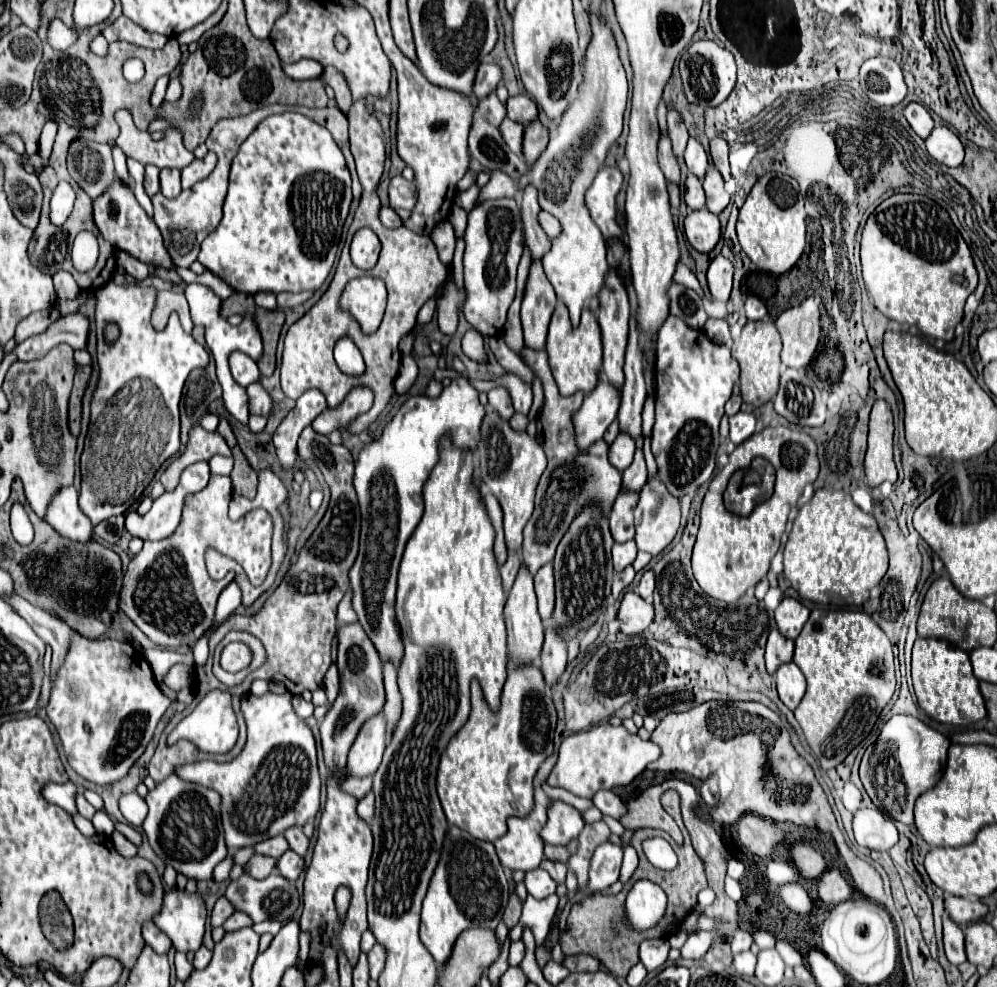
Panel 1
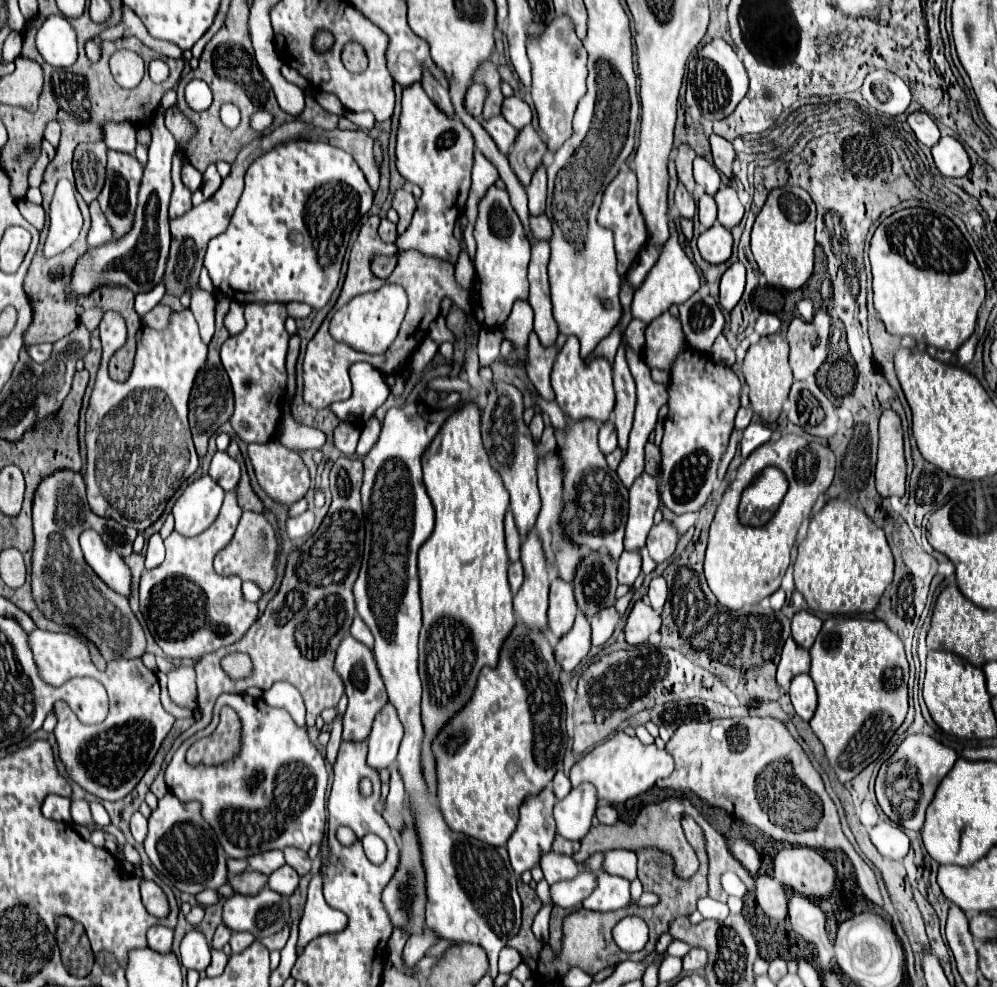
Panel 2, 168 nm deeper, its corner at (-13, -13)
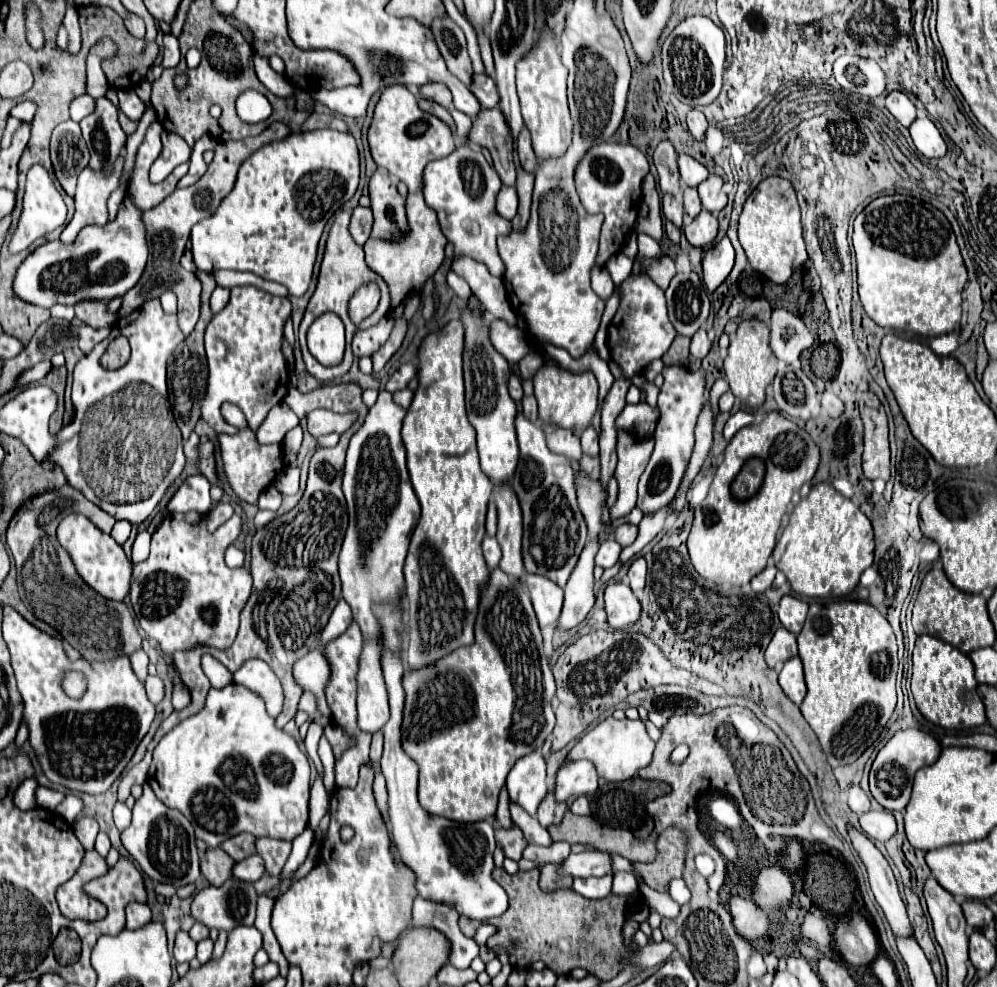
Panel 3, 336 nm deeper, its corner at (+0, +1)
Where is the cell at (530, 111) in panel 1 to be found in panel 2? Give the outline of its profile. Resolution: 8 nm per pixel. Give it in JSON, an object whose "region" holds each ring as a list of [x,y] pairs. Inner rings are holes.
{"region":[[[509,96],[503,102],[503,112],[501,116],[515,128],[521,130],[523,126],[527,126],[531,122],[531,108],[517,96]]]}

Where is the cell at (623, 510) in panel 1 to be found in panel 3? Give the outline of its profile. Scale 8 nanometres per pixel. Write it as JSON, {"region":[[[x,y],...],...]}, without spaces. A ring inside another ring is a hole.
{"region":[[[618,430],[620,438],[618,438],[618,466],[616,466],[616,480],[620,486],[618,492],[618,500],[616,504],[610,508],[610,518],[622,518],[626,514],[630,514],[630,510],[636,506],[636,486],[638,480],[646,468],[646,462],[652,454],[654,448],[654,440],[646,440],[646,442],[636,442],[628,432]]]}

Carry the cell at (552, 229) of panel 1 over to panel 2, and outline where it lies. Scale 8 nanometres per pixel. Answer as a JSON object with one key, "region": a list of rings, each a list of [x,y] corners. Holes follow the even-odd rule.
{"region":[[[529,214],[529,228],[531,228],[531,236],[535,240],[549,240],[551,238],[551,222],[545,218],[545,214],[539,214],[539,216]]]}

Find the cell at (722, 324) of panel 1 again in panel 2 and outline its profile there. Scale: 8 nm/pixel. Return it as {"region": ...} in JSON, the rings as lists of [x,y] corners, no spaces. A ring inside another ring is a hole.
{"region":[[[723,334],[719,336],[719,340],[715,340],[709,356],[711,360],[715,360],[715,364],[723,364],[723,366],[731,366],[735,362],[735,352]]]}

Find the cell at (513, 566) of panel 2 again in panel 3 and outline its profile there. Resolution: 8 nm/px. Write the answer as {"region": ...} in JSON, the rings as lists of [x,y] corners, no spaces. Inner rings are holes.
{"region":[[[486,536],[486,538],[484,538],[484,542],[482,542],[482,550],[484,550],[484,558],[486,558],[488,568],[490,568],[490,570],[498,568],[500,558],[502,558],[502,552],[500,552],[500,546],[498,546],[496,538]]]}

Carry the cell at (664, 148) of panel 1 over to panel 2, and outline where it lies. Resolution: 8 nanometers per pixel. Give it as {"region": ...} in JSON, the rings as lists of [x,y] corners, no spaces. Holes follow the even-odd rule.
{"region":[[[679,182],[679,186],[677,186],[677,190],[675,190],[675,206],[677,206],[681,218],[689,218],[689,220],[691,220],[691,218],[695,216],[695,200],[693,200],[693,196],[683,188],[681,182]]]}

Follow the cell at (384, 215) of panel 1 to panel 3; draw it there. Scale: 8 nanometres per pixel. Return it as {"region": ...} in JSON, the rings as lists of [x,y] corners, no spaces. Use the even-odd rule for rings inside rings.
{"region":[[[364,206],[354,208],[352,222],[350,222],[350,234],[354,234],[354,240],[358,244],[366,244],[366,240],[370,238],[370,232],[372,232],[372,224],[374,224],[374,218],[372,218],[370,208],[364,208]]]}

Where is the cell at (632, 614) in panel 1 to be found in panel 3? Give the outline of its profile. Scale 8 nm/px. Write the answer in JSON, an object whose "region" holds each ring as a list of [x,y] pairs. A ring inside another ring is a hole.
{"region":[[[626,582],[608,584],[604,590],[608,624],[612,628],[628,628],[640,618],[640,602]]]}

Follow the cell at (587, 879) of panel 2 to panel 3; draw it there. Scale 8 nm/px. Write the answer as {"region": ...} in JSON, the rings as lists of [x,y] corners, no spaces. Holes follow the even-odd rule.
{"region":[[[580,852],[580,854],[570,854],[558,866],[558,874],[560,876],[572,876],[572,878],[588,878],[588,876],[612,874],[610,856],[606,852]]]}

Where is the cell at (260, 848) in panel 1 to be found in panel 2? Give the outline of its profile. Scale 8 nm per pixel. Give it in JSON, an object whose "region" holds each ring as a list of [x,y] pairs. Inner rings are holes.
{"region":[[[269,850],[269,852],[261,852],[261,854],[255,854],[255,856],[249,856],[247,864],[249,864],[251,870],[269,876],[271,872],[275,872],[277,868],[281,868],[285,864],[285,858],[283,858],[283,852]]]}

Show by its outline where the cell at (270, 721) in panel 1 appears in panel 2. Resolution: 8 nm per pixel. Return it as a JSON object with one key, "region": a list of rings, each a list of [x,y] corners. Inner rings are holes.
{"region":[[[221,694],[217,698],[215,710],[219,712],[223,706],[229,706],[237,712],[241,720],[241,750],[237,758],[221,762],[219,766],[207,764],[187,764],[185,752],[195,742],[195,738],[187,738],[179,750],[173,754],[171,762],[165,770],[165,784],[169,792],[173,792],[181,802],[199,802],[201,816],[215,830],[219,844],[231,858],[249,858],[267,850],[283,850],[287,846],[295,846],[301,850],[309,850],[311,844],[319,844],[325,836],[325,788],[327,788],[327,770],[325,760],[317,752],[317,748],[309,742],[307,730],[295,726],[289,712],[283,708],[273,708],[261,698],[255,700],[247,694]]]}

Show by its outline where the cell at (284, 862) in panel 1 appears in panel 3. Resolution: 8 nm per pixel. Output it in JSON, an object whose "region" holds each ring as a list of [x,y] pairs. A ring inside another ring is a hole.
{"region":[[[254,854],[252,858],[246,858],[242,862],[238,862],[234,866],[234,876],[240,880],[248,880],[248,882],[256,882],[264,876],[264,862],[258,854]]]}

